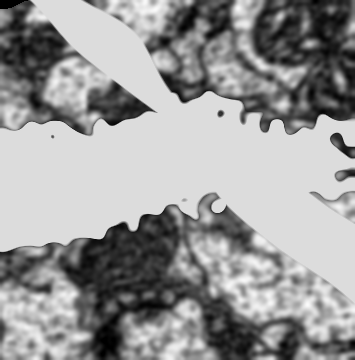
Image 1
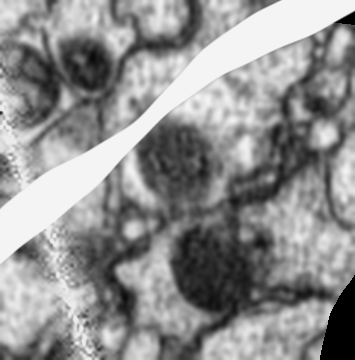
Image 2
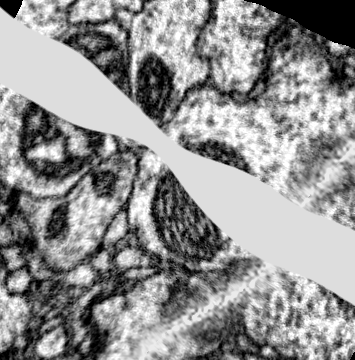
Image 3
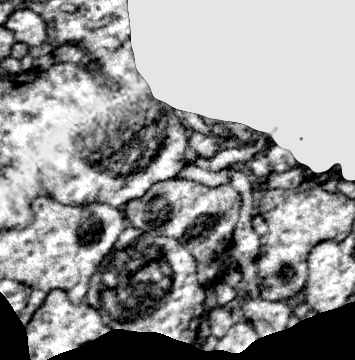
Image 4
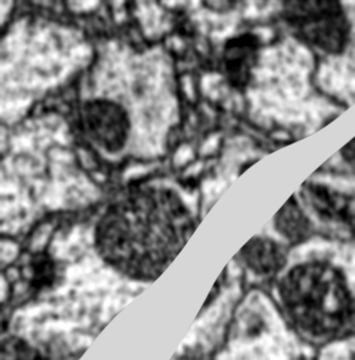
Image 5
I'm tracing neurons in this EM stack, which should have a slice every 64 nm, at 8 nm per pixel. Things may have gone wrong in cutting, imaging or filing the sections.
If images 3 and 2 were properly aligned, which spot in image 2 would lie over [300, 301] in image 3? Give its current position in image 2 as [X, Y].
[302, 234]

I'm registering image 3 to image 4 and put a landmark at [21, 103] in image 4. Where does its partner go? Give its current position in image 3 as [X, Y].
[294, 147]

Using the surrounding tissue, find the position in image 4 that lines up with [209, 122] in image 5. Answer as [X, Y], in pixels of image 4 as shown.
[245, 164]

